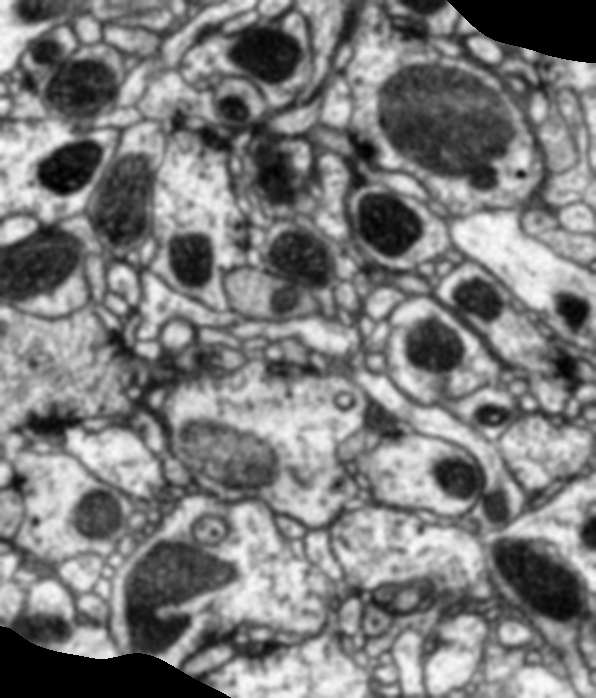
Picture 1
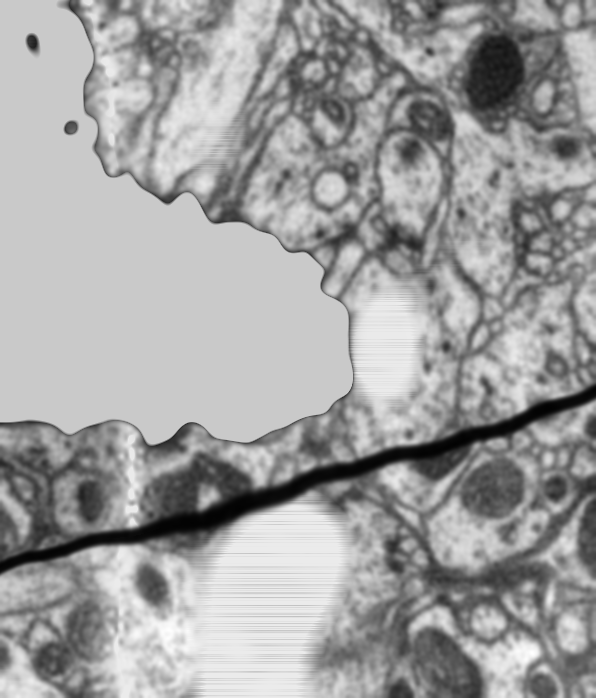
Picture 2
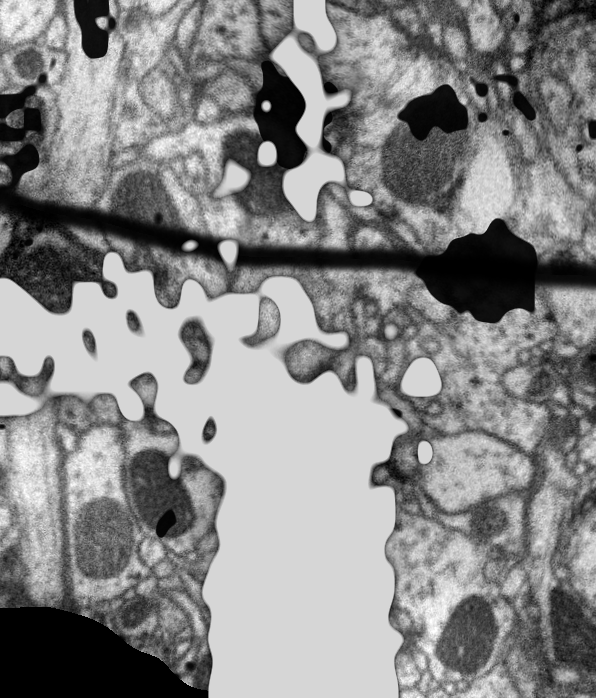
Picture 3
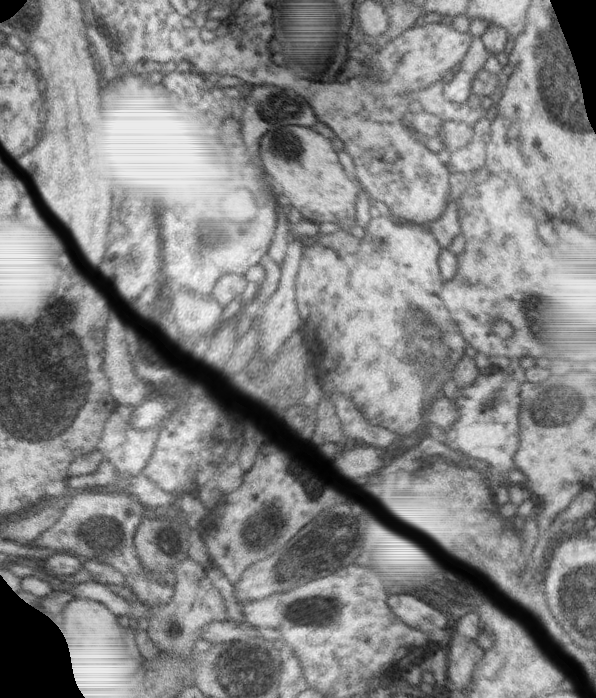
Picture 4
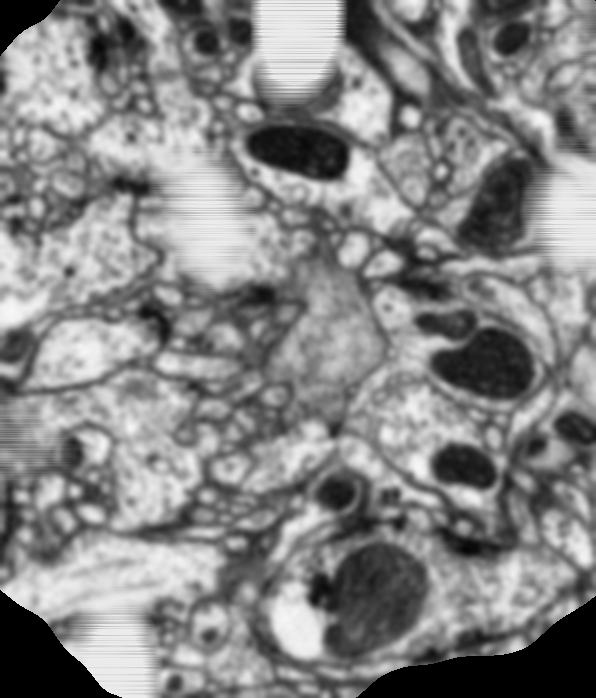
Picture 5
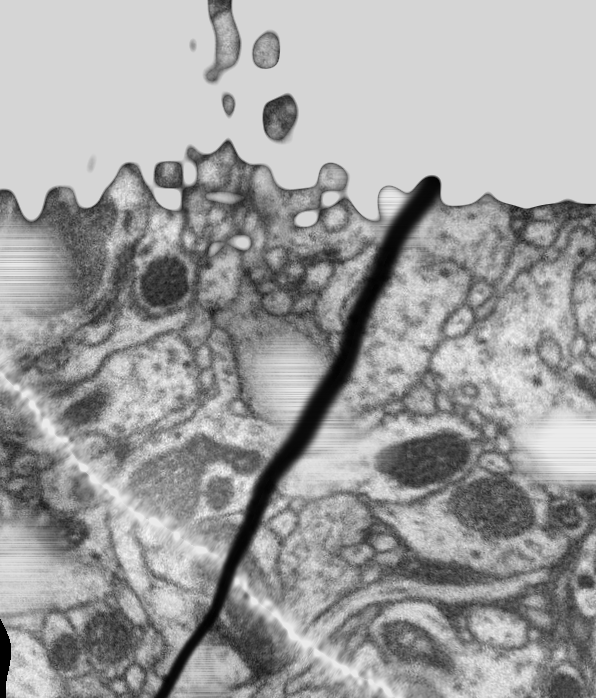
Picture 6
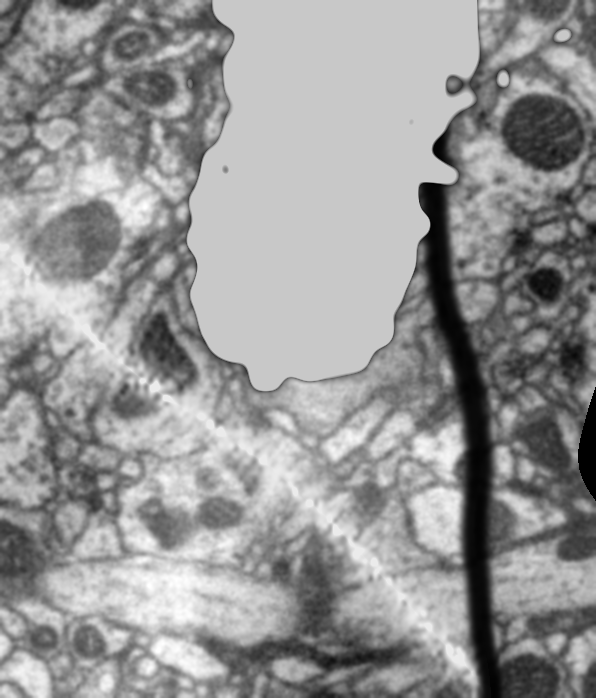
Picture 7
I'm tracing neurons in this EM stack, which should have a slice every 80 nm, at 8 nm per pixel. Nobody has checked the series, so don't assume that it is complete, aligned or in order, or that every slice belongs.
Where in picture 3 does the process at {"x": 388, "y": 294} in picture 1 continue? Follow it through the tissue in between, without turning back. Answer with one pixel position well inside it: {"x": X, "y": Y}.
{"x": 435, "y": 306}

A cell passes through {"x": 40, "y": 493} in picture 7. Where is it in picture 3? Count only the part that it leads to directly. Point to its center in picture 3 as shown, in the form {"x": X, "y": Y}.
{"x": 225, "y": 27}

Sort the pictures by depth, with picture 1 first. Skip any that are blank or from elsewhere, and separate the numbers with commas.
1, 4, 2, 6, 5, 3, 7

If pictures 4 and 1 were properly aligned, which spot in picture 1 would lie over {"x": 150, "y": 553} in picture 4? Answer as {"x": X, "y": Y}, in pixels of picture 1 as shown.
{"x": 231, "y": 85}

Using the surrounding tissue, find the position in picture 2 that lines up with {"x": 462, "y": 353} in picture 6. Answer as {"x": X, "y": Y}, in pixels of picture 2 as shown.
{"x": 485, "y": 373}

